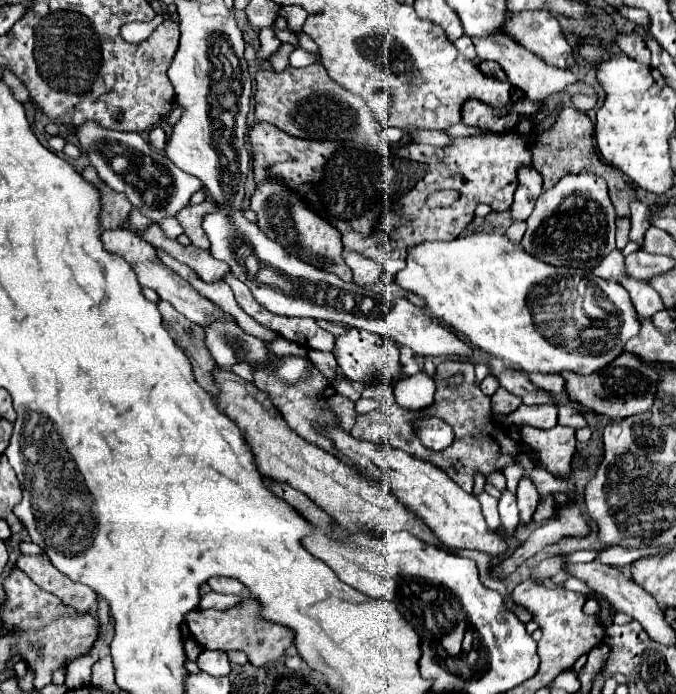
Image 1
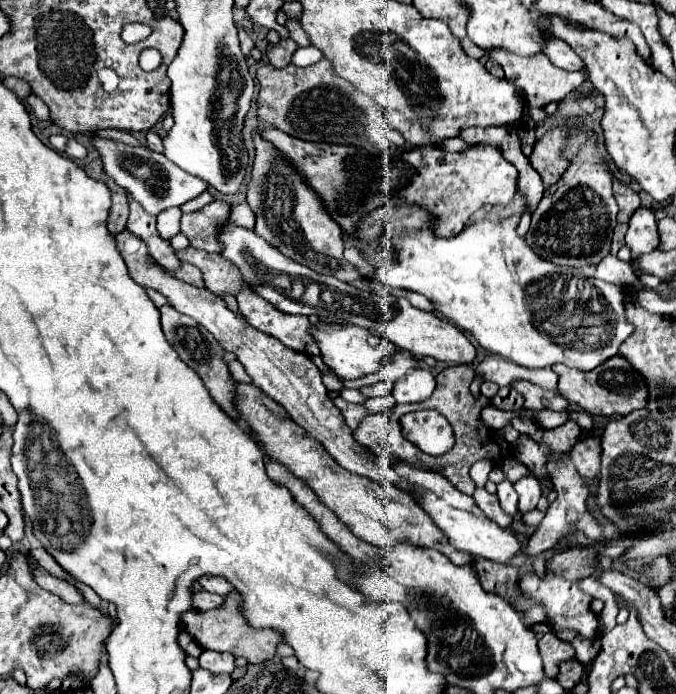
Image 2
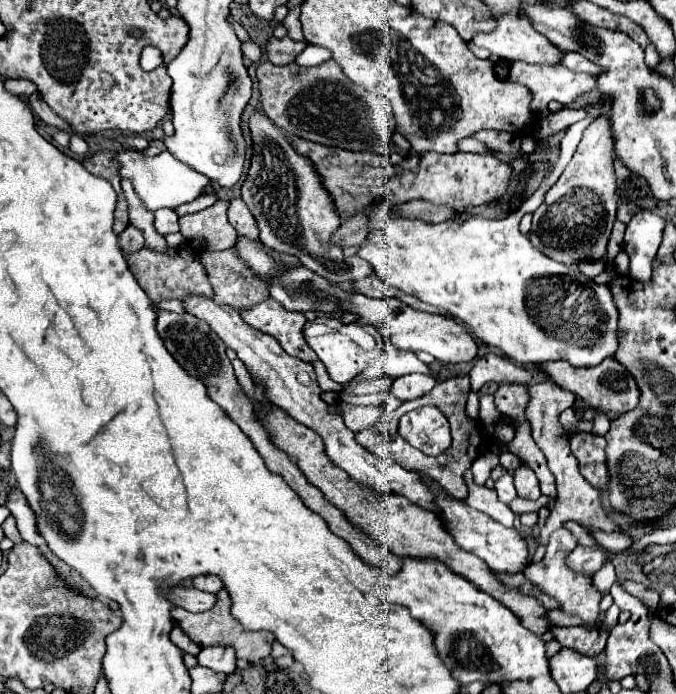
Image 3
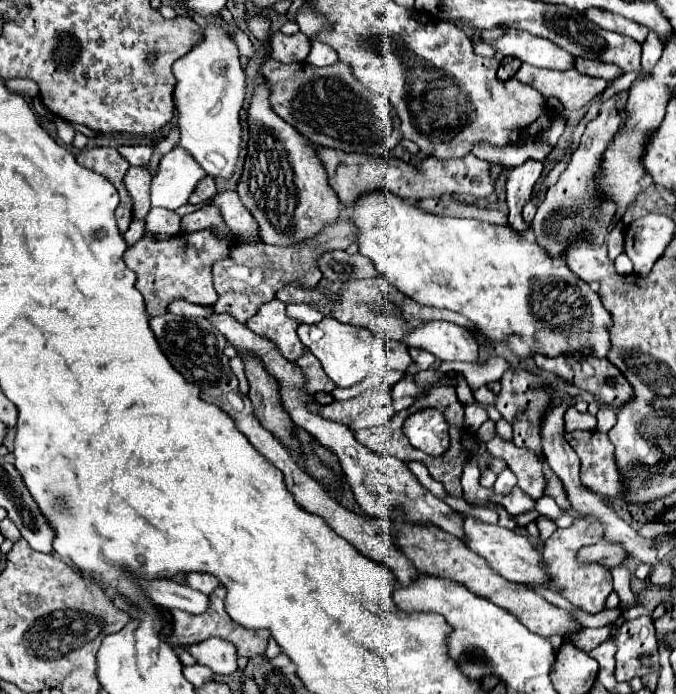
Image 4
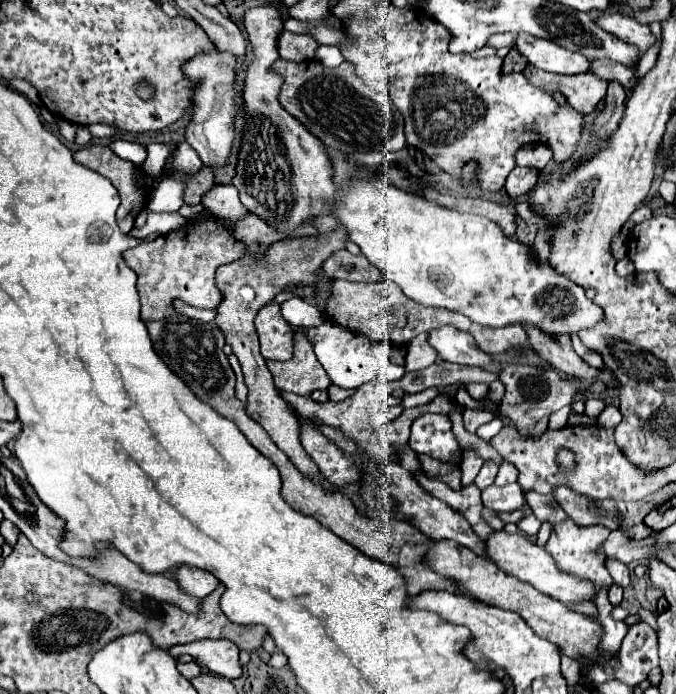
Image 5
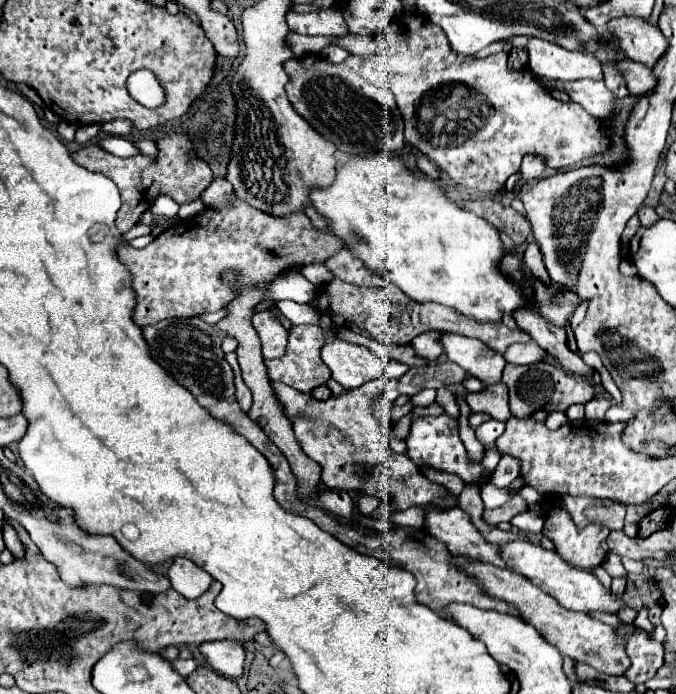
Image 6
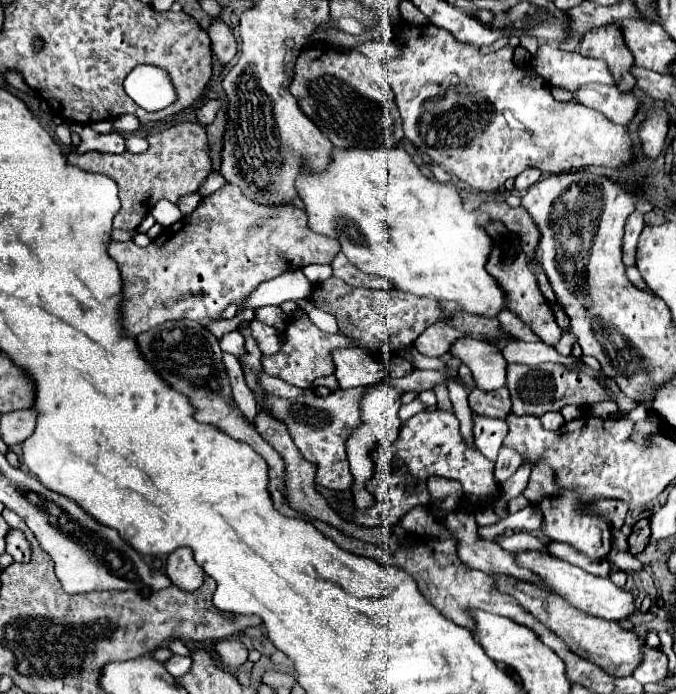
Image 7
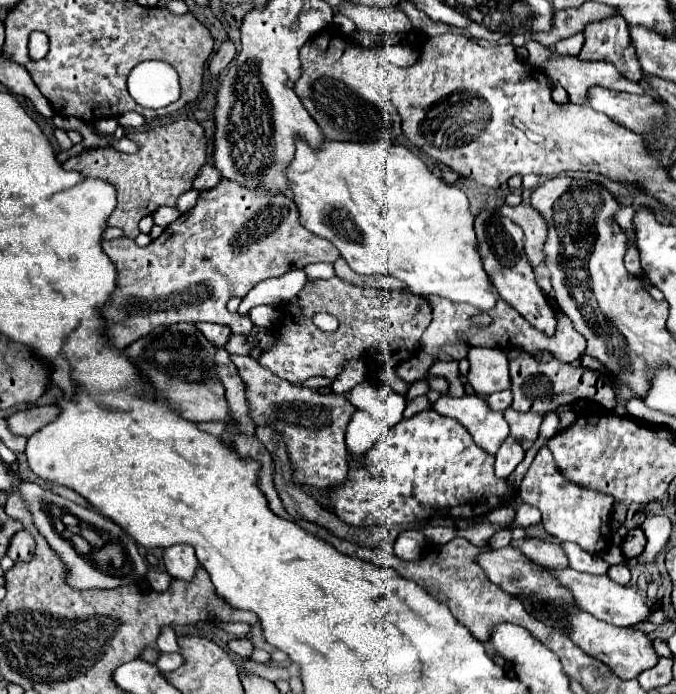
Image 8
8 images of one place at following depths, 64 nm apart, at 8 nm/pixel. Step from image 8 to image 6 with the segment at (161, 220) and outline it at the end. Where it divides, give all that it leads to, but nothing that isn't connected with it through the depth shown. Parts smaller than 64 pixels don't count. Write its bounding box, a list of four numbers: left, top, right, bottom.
[150,196,180,218]

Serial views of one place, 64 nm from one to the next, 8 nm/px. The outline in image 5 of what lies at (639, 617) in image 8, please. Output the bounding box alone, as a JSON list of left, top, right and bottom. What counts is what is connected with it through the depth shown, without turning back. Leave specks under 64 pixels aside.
[486,530,596,604]

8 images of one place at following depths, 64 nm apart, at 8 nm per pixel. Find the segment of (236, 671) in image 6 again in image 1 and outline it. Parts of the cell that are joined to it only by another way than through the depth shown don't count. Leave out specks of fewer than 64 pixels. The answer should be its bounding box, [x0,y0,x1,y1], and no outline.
[198,650,230,676]

